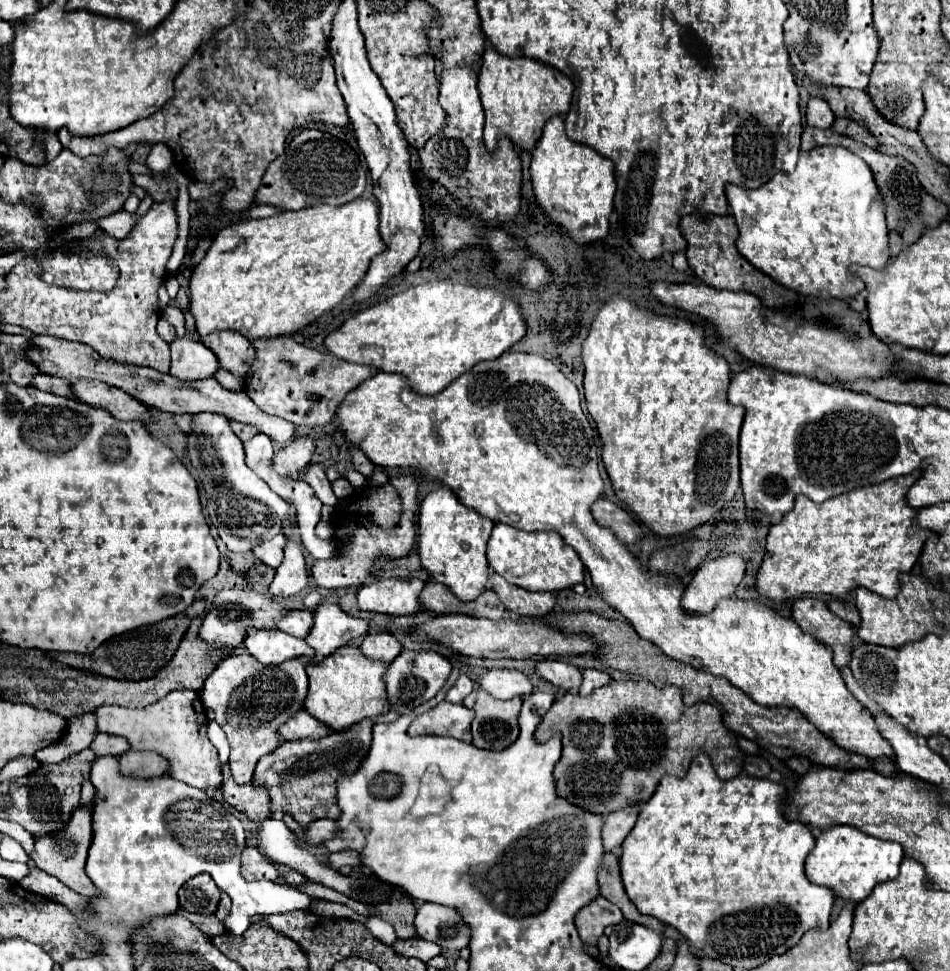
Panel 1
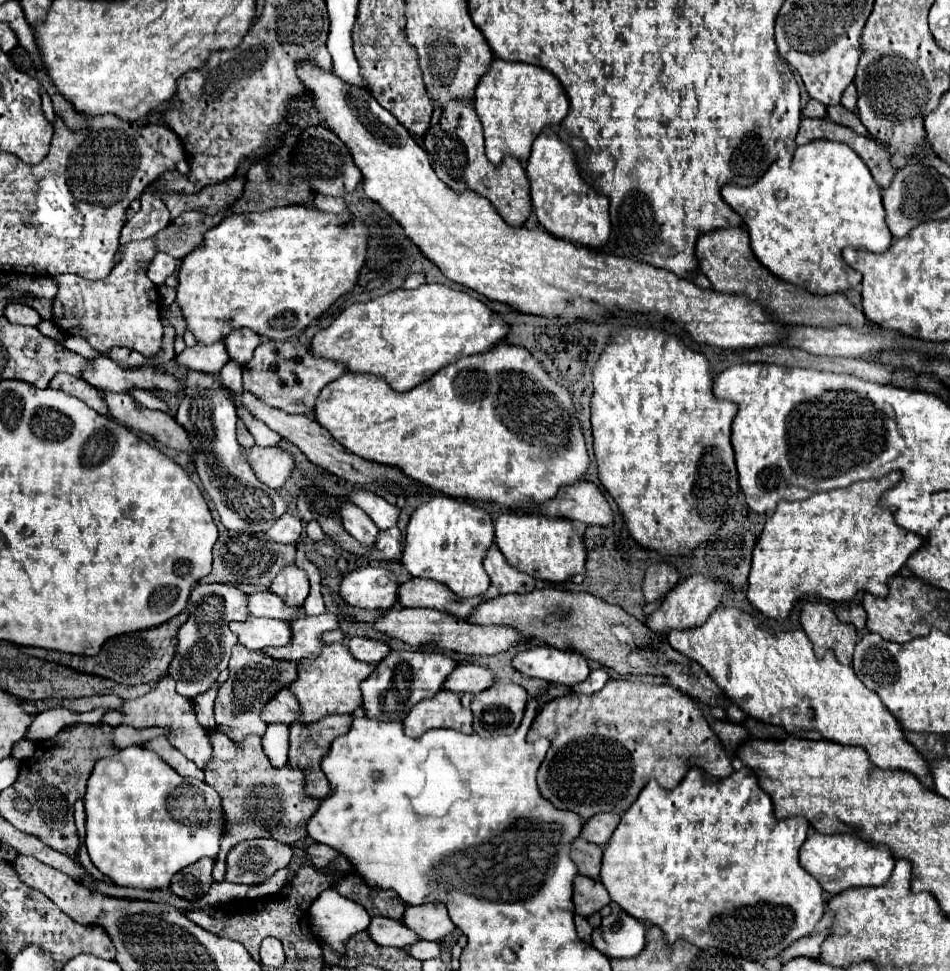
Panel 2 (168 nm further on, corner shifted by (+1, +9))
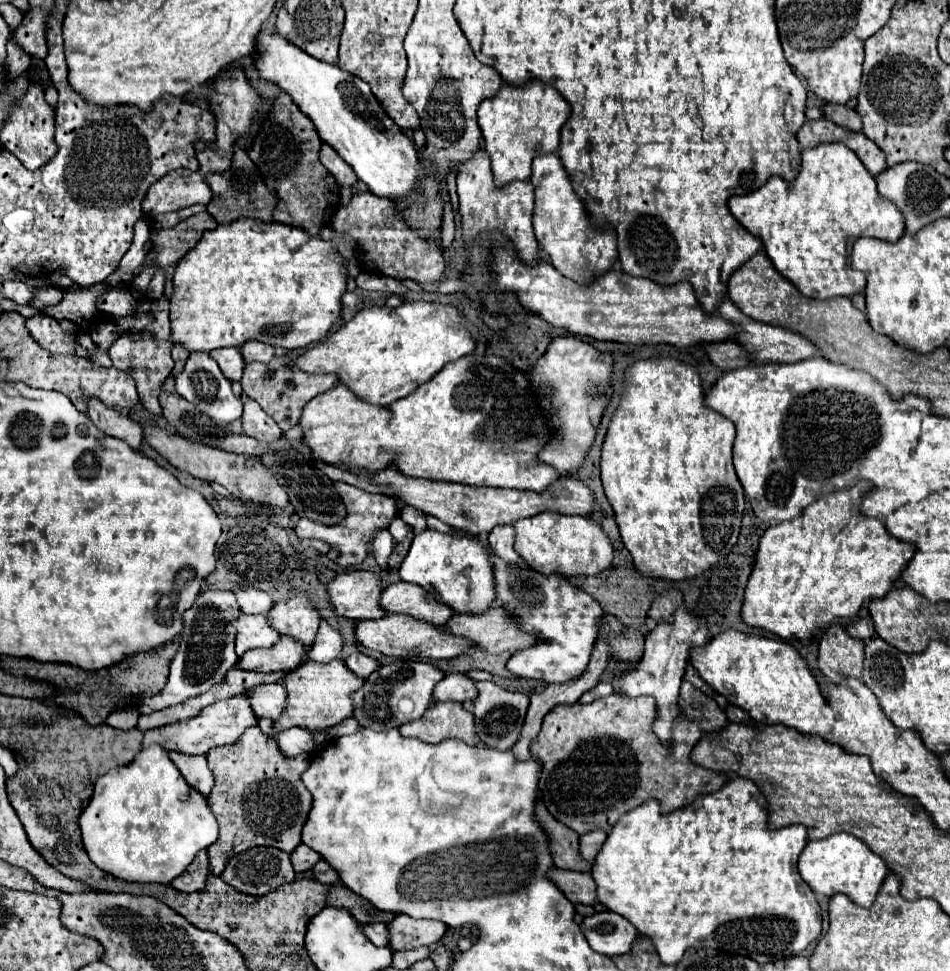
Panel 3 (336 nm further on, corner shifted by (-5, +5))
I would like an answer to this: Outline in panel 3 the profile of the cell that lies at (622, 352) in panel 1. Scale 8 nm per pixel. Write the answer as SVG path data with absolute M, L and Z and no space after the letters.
M667 359L637 361L635 365L631 365L625 371L625 375L627 375L625 393L623 393L621 405L615 411L615 417L613 417L609 429L607 429L607 437L605 437L605 445L603 445L603 453L601 453L601 473L603 473L605 495L607 495L613 511L615 511L615 521L619 525L623 545L631 553L635 569L641 575L651 577L651 579L669 579L669 581L683 581L683 579L697 577L703 571L711 569L715 563L723 561L737 545L741 517L743 517L743 509L745 509L745 495L743 495L743 487L737 479L737 473L733 469L733 461L731 461L735 425L727 417L723 417L721 413L715 413L703 405L701 379L693 367L685 367L683 363L677 363L673 359L669 359L669 361Z

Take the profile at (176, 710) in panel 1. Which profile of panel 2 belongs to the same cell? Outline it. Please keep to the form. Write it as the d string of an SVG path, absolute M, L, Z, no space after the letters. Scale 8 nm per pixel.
M163 677L151 693L147 693L139 699L123 701L121 713L125 717L125 725L137 727L137 729L145 729L145 727L165 729L169 743L173 747L177 747L187 759L191 759L199 769L205 769L205 765L211 761L213 749L211 749L211 743L209 743L209 731L203 725L199 725L197 715L193 713L193 701L179 697L179 693L175 691L173 677Z

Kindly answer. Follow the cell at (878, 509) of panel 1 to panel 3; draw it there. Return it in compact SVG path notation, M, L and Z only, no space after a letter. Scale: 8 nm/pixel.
M859 481L855 487L841 489L819 497L811 503L803 515L787 523L771 525L759 539L755 567L745 587L741 619L751 627L759 627L779 635L783 639L797 637L803 645L809 645L817 629L823 629L833 619L851 619L859 613L863 601L885 597L895 579L903 573L915 553L915 545L903 543L889 535L883 521L859 517L859 505L865 493L871 489L869 481Z

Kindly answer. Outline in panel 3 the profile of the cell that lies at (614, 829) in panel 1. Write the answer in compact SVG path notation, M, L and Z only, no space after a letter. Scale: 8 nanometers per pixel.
M591 831L591 833L585 833L581 835L581 841L579 841L579 853L585 861L593 861L595 855L599 853L601 845L605 843L607 839L607 833L605 831Z

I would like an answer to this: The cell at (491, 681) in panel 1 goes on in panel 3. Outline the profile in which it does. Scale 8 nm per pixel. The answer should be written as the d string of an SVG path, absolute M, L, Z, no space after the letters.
M453 673L453 675L443 677L433 689L433 701L435 703L441 703L441 701L463 703L467 699L473 699L475 695L477 695L475 681L463 673Z

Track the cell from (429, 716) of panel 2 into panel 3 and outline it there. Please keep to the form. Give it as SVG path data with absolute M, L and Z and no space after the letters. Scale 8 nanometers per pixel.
M433 703L421 719L399 727L403 737L415 737L425 743L439 743L443 739L461 739L467 745L479 745L473 727L473 715L459 703Z

